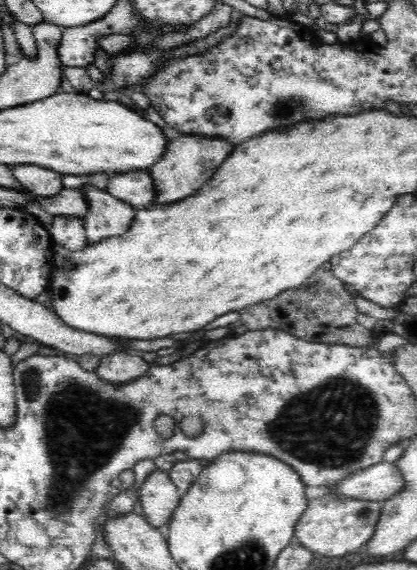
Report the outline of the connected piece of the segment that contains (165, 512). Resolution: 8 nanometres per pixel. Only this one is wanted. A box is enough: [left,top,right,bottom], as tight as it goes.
[138,468,182,528]

